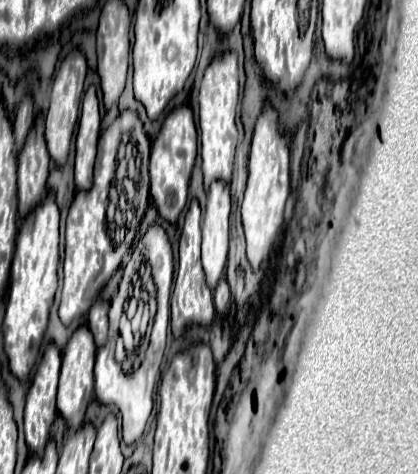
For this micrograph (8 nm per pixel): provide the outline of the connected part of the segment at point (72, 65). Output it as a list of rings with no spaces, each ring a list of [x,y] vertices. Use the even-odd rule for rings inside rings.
[[[75,51],[63,59],[55,73],[53,81],[53,91],[51,91],[51,107],[45,117],[45,137],[47,137],[47,149],[51,153],[51,159],[55,161],[57,167],[63,167],[69,157],[69,147],[71,147],[71,137],[79,119],[79,109],[81,109],[81,95],[83,95],[83,83],[87,75],[87,63],[83,53]]]

